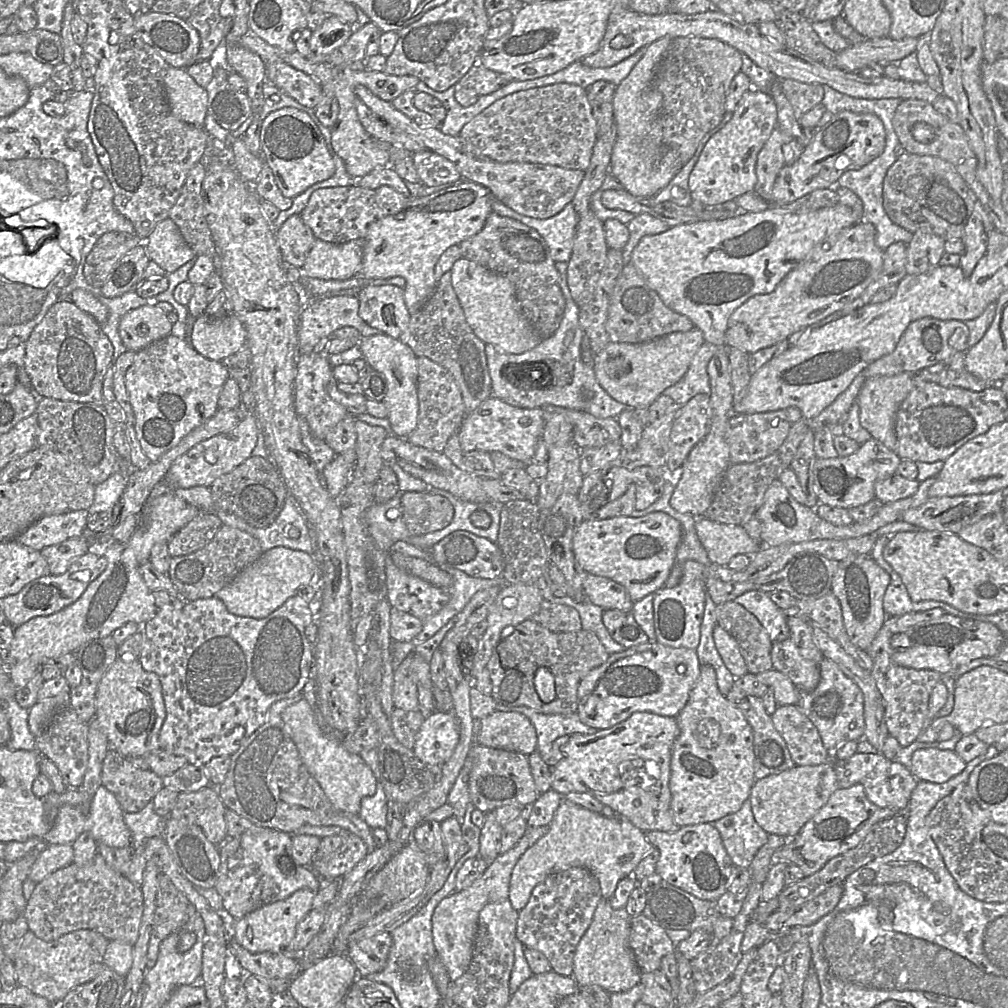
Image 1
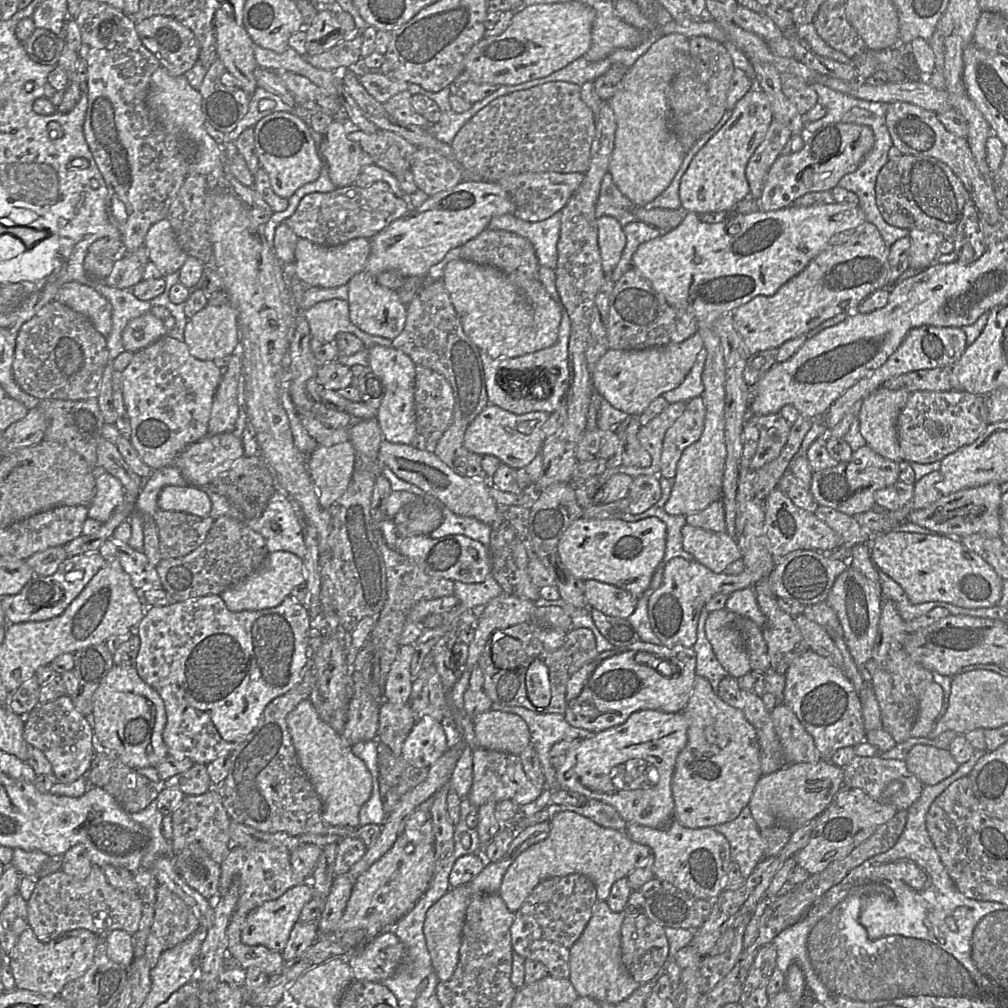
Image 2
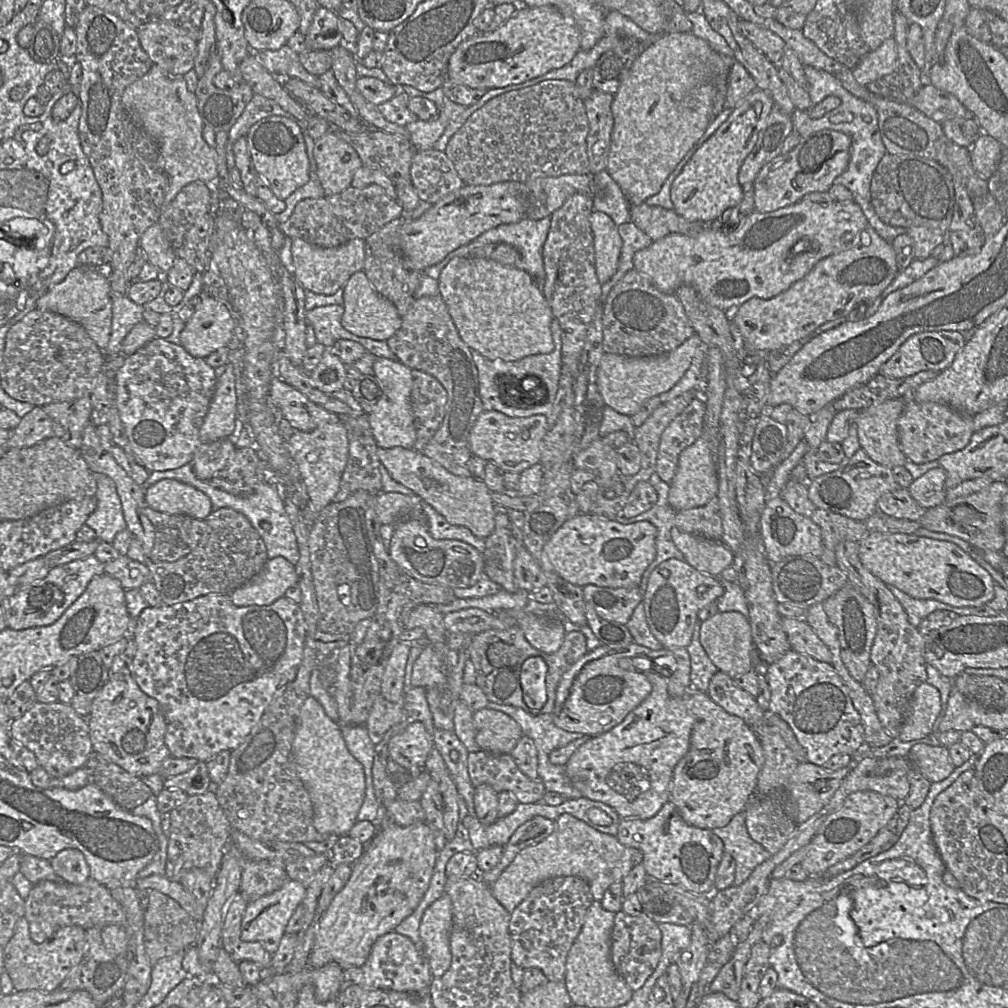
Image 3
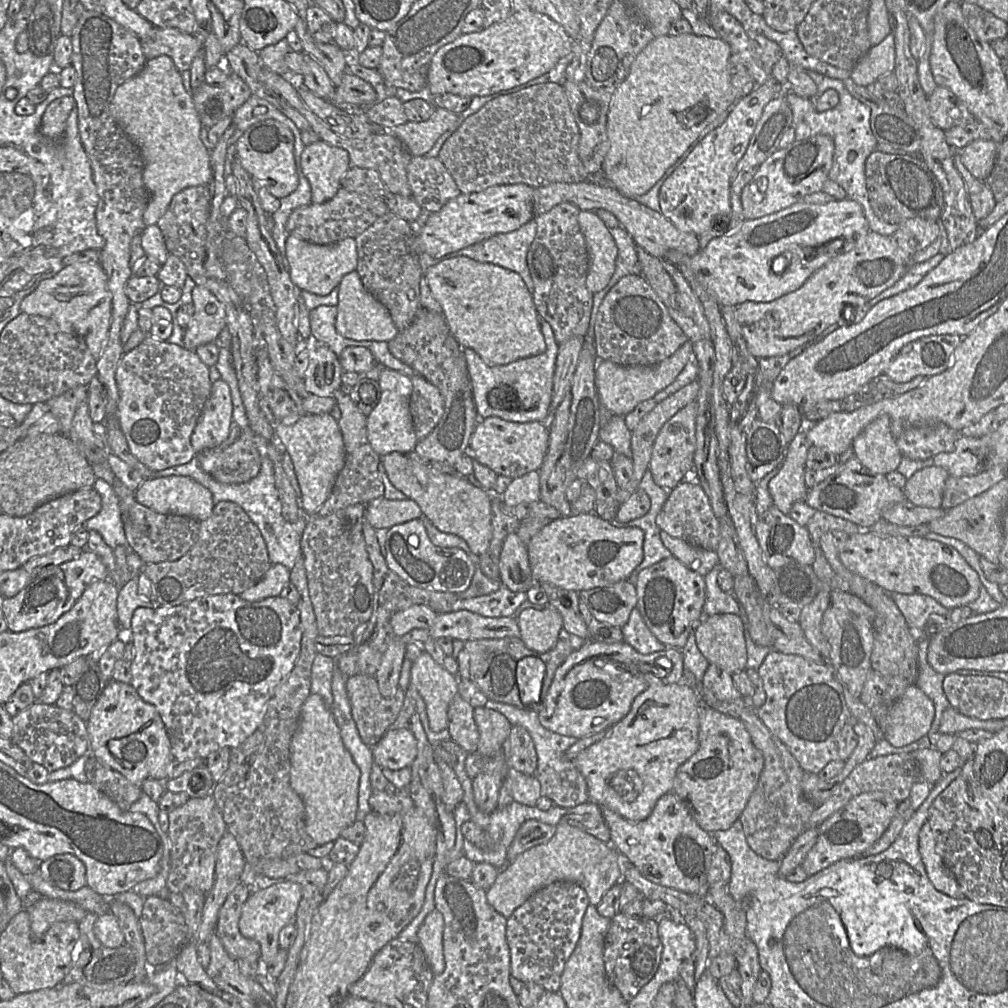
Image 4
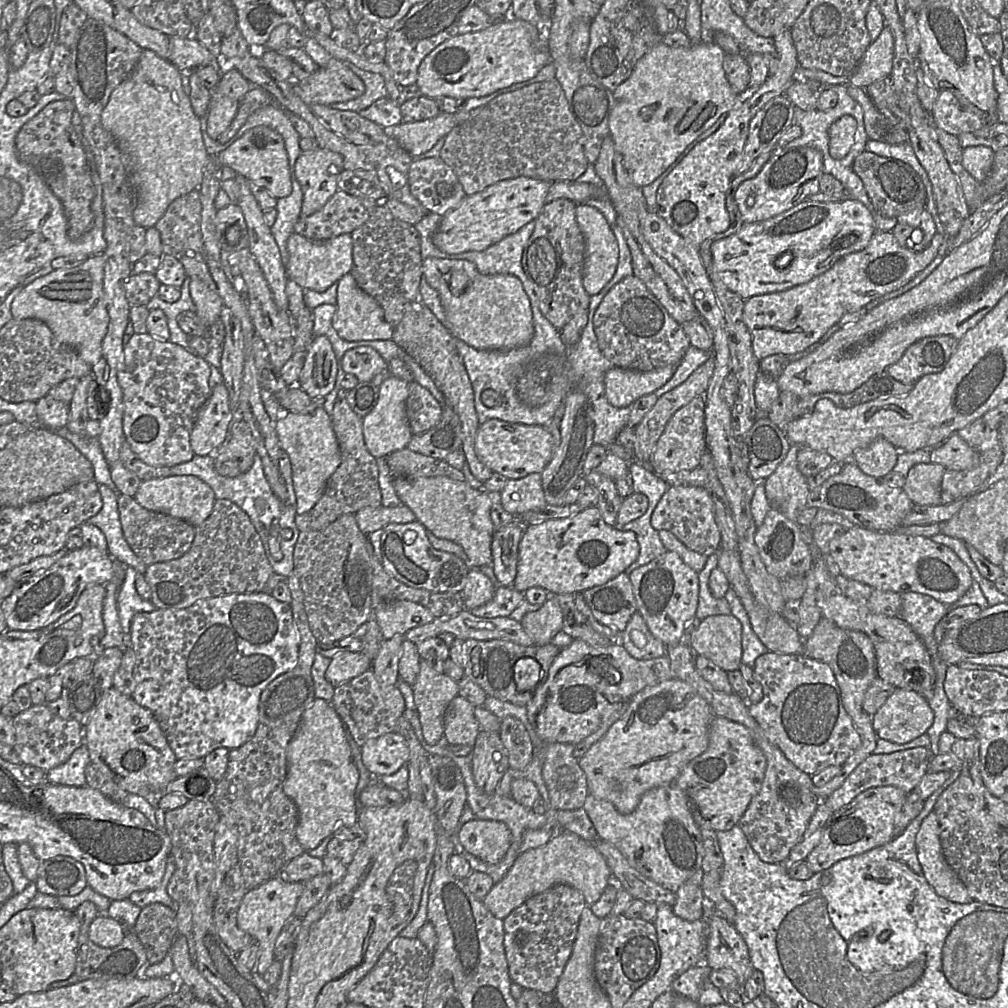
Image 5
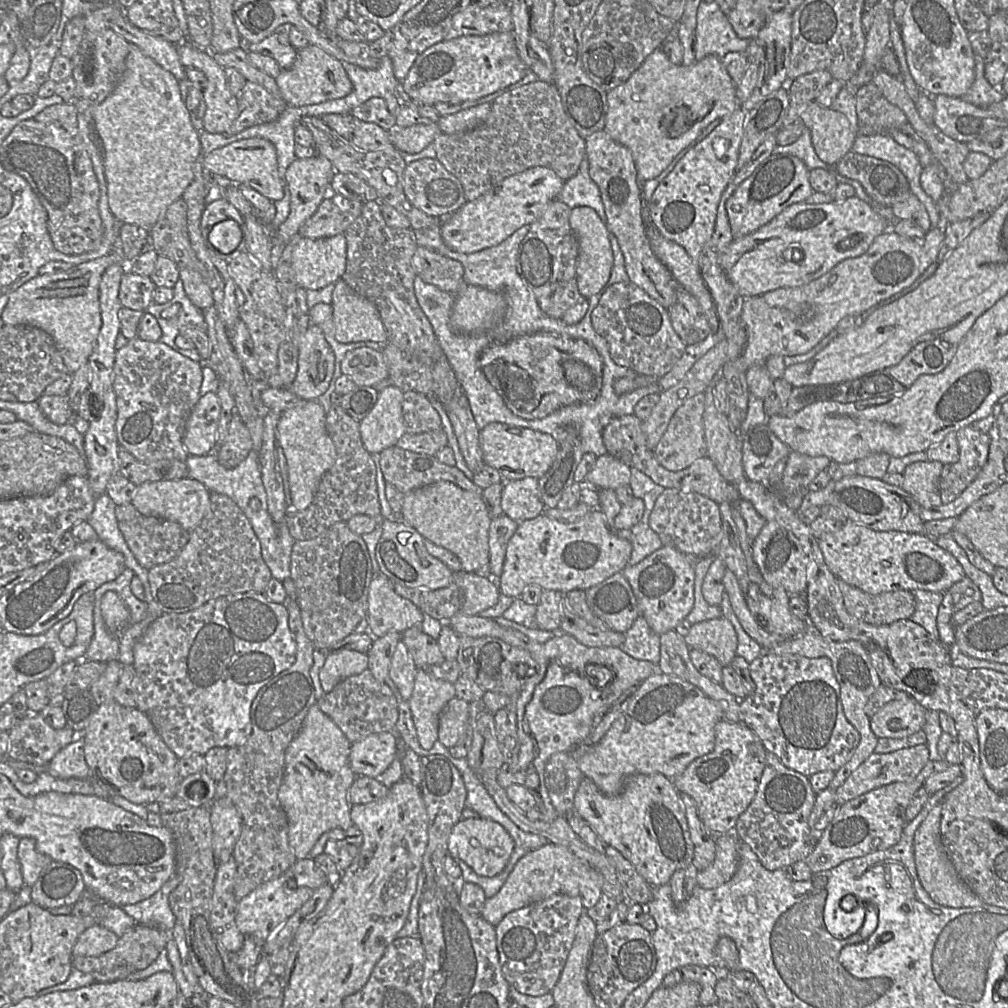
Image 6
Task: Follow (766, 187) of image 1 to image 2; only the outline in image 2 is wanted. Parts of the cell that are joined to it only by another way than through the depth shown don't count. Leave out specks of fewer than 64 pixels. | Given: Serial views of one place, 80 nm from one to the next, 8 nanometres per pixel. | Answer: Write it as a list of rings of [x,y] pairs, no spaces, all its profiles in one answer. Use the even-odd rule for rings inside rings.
[[[776,119],[772,120],[764,140],[752,154],[745,169],[750,195],[754,199],[760,198],[768,171],[775,160],[782,155],[782,149],[791,136],[792,133],[787,126]]]

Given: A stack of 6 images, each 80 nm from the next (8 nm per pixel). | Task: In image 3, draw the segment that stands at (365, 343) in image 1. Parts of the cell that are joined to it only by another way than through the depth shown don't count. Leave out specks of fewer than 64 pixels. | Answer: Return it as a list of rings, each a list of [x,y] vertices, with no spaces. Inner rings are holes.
[[[384,357],[375,358],[373,369],[374,375],[379,380],[383,390],[382,396],[375,405],[374,410],[368,414],[372,435],[378,447],[392,448],[400,446],[407,449],[414,449],[416,429],[411,408],[411,390],[413,386],[412,370],[399,360],[391,360]]]

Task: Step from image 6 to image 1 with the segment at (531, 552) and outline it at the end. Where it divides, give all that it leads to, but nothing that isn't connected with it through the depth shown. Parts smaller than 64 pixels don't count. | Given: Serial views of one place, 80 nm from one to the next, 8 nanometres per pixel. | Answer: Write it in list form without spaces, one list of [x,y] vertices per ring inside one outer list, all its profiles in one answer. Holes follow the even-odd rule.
[[[652,512],[642,517],[612,517],[603,520],[583,520],[573,536],[573,552],[586,573],[602,576],[622,585],[633,602],[664,587],[676,564],[676,552],[681,542],[681,525],[665,512]]]

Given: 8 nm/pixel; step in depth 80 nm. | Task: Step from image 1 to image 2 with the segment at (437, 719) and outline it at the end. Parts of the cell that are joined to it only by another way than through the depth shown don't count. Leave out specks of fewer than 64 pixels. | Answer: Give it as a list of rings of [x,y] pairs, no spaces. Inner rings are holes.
[[[425,715],[416,720],[406,737],[401,756],[412,766],[428,768],[448,750],[440,721]]]

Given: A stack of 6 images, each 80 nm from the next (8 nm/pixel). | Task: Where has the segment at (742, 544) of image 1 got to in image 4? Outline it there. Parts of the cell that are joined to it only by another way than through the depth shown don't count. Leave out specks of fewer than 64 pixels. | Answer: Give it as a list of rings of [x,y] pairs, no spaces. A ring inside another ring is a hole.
[[[663,530],[660,531],[660,536],[664,546],[670,550],[674,557],[703,577],[706,576],[714,566],[719,564],[719,557],[716,551],[693,546]]]

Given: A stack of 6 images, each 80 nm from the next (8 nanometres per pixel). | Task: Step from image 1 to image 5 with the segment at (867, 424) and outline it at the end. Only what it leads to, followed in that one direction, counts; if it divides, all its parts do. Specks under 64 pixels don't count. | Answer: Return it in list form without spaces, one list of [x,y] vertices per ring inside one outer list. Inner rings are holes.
[[[879,437],[853,454],[853,462],[866,475],[882,478],[894,468],[899,450],[886,439]]]

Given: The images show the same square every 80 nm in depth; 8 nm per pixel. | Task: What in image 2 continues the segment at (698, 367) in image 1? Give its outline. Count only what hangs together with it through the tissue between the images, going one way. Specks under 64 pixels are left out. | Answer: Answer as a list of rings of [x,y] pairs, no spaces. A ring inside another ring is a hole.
[[[702,347],[683,381],[676,388],[662,394],[668,403],[687,402],[694,397],[702,395],[704,385],[701,376],[706,356],[706,349]]]

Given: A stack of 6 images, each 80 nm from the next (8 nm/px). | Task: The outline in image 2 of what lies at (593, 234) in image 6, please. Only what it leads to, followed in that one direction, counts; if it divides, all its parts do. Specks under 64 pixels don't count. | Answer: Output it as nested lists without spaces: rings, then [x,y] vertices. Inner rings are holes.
[[[611,216],[597,218],[598,246],[605,276],[617,266],[626,244],[626,236],[620,223]]]

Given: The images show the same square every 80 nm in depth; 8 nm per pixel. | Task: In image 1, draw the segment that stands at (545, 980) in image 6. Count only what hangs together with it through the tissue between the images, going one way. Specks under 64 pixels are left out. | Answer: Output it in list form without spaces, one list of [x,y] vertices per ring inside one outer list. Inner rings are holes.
[[[572,867],[551,874],[533,889],[527,905],[519,911],[516,939],[525,948],[543,953],[552,971],[561,976],[572,976],[576,947],[590,926],[601,899],[599,881],[586,868]]]

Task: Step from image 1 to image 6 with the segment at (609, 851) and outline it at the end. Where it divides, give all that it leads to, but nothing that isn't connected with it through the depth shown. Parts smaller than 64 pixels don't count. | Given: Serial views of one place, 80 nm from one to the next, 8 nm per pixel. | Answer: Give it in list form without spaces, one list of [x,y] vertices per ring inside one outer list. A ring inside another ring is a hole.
[[[548,843],[528,852],[514,866],[501,889],[486,899],[481,916],[494,927],[509,913],[553,895],[563,894],[581,898],[584,911],[595,906],[602,896],[602,876],[567,847]]]

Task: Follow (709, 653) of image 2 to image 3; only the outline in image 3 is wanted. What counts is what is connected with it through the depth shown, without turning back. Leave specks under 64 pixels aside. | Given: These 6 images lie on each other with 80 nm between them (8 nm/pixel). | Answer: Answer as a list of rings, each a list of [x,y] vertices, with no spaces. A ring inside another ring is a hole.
[[[697,620],[691,643],[687,646],[691,663],[691,691],[706,692],[712,676],[719,670],[708,657],[703,646],[700,643],[701,620]]]

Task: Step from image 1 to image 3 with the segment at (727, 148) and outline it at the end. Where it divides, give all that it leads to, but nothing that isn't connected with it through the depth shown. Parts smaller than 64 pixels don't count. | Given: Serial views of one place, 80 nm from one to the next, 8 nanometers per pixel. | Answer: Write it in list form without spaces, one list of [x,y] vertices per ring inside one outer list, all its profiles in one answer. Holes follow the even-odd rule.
[[[760,89],[754,90],[733,108],[728,119],[695,152],[671,185],[670,195],[673,210],[679,216],[689,222],[712,222],[717,220],[726,210],[733,209],[741,203],[744,192],[738,179],[739,169],[755,147],[758,134],[774,105],[773,99],[767,92]]]

